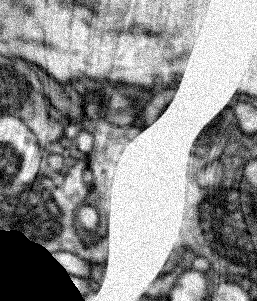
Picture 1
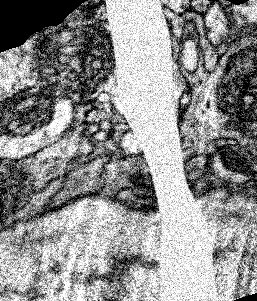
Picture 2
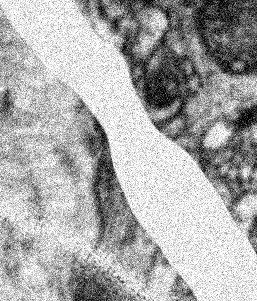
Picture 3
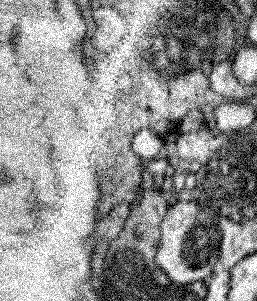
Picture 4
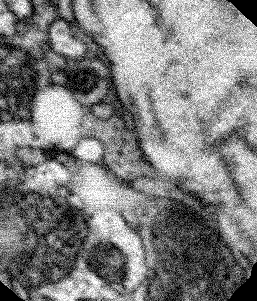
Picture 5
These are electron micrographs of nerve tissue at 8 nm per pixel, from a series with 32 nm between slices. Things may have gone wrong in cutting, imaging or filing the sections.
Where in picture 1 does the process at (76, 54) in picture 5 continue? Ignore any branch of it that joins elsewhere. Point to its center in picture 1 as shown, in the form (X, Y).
(251, 118)

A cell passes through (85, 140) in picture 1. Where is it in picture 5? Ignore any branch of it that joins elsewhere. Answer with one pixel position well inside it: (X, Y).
(89, 150)

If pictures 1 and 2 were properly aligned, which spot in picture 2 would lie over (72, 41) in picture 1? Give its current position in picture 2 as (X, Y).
(107, 241)

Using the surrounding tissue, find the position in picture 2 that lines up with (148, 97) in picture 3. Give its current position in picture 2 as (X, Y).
(238, 169)

